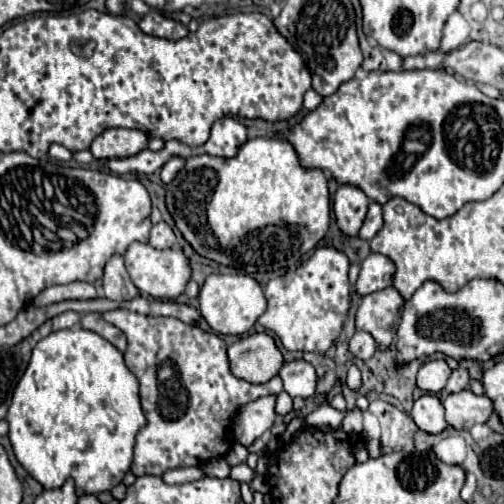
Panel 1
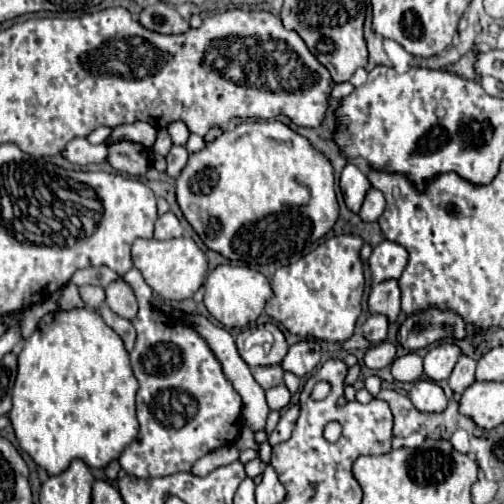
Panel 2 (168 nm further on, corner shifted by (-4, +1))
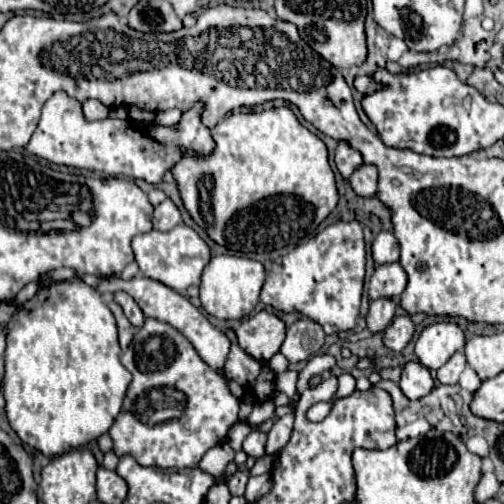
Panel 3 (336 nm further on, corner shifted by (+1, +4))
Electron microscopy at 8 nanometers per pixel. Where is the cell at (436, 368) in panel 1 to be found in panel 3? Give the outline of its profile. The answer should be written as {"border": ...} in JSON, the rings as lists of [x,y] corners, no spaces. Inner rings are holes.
{"border":[[[434,322],[428,324],[416,340],[418,360],[430,368],[438,370],[454,352],[462,350],[466,344],[464,332],[454,322]]]}

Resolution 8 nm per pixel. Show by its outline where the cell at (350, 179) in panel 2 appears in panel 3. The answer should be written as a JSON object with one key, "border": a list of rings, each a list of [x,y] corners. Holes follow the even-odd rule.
{"border":[[[338,140],[336,146],[336,158],[334,158],[340,174],[348,180],[350,172],[354,172],[354,168],[358,168],[358,164],[362,164],[362,154],[350,146],[350,142],[346,140]]]}

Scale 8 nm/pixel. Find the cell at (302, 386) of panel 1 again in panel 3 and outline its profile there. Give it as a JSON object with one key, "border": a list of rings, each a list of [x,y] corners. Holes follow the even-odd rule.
{"border":[[[300,318],[288,328],[286,340],[284,340],[280,352],[290,362],[308,360],[310,356],[320,352],[324,338],[326,338],[326,334],[318,322],[308,320],[308,318]]]}

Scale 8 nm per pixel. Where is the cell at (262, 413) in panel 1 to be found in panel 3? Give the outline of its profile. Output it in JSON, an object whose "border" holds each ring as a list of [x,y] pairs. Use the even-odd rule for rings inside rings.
{"border":[[[112,276],[112,278],[102,278],[100,286],[98,286],[98,292],[126,292],[130,294],[136,304],[142,308],[144,316],[148,318],[156,318],[160,322],[166,322],[170,326],[174,326],[180,334],[184,334],[190,344],[196,348],[196,352],[200,354],[200,358],[210,366],[214,368],[216,372],[222,372],[222,364],[226,362],[226,356],[230,352],[230,340],[226,340],[226,334],[218,328],[214,328],[206,316],[188,300],[184,298],[182,294],[178,294],[176,290],[164,286],[162,282],[158,280],[152,280],[152,278],[146,278],[146,276],[136,276],[132,280],[122,280],[118,276]]]}

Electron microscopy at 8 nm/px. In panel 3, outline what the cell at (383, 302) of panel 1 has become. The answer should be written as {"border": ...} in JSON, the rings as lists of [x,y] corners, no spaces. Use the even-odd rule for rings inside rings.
{"border":[[[390,262],[390,264],[380,264],[376,266],[370,286],[368,286],[368,296],[370,300],[376,298],[398,298],[406,288],[406,272],[400,266],[400,262]]]}

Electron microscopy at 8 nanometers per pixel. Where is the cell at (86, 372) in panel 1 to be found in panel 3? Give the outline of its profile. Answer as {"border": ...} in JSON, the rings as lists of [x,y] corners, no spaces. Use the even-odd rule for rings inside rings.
{"border":[[[64,280],[50,288],[40,288],[32,300],[22,304],[22,310],[14,316],[14,324],[6,334],[4,366],[4,398],[10,426],[24,444],[50,458],[70,448],[80,448],[90,440],[98,440],[118,416],[132,380],[130,372],[120,362],[114,316],[100,292],[86,286],[82,280]]]}

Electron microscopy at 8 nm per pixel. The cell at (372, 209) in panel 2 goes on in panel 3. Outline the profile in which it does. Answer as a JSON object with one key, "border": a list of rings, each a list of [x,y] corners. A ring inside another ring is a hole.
{"border":[[[374,164],[358,166],[350,176],[350,184],[354,192],[358,192],[360,196],[376,194],[376,182],[378,182],[378,170]]]}

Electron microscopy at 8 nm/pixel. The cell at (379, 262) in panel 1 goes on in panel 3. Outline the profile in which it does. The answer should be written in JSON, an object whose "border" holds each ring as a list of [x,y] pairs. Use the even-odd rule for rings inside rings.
{"border":[[[382,230],[372,244],[372,256],[376,264],[388,264],[388,262],[396,262],[400,258],[400,246],[398,240],[392,232]]]}

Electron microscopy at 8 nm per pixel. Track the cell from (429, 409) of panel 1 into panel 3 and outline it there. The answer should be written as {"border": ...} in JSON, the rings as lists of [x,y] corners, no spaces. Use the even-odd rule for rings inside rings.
{"border":[[[416,360],[406,362],[402,366],[402,374],[400,374],[400,388],[406,394],[406,398],[410,398],[410,400],[418,400],[418,398],[426,396],[434,388],[430,370]]]}

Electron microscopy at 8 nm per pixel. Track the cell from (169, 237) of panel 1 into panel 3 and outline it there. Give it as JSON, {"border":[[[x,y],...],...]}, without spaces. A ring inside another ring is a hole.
{"border":[[[166,198],[162,204],[158,204],[154,208],[152,222],[154,222],[156,230],[166,232],[166,230],[172,230],[174,226],[178,226],[182,222],[182,216],[180,216],[180,210],[176,208],[176,204],[170,198]]]}

